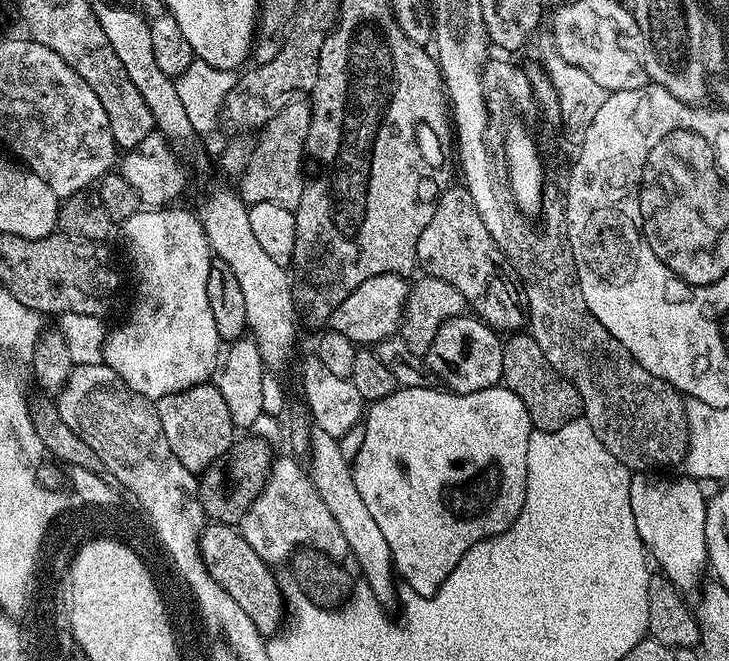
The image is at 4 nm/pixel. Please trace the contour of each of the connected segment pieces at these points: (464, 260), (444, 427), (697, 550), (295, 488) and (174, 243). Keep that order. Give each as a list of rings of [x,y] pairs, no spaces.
[[[462,186],[445,187],[436,202],[434,218],[422,230],[422,238],[418,238],[416,262],[427,275],[455,286],[465,305],[497,333],[516,334],[525,327],[528,310],[521,285],[505,259],[503,247],[496,241],[467,190]]]
[[[429,386],[426,388],[397,387],[395,392],[375,401],[367,409],[363,425],[366,438],[362,438],[362,450],[358,450],[356,459],[351,461],[354,486],[358,486],[358,494],[362,494],[362,502],[366,502],[374,522],[378,522],[378,530],[382,530],[382,535],[386,538],[386,546],[390,546],[392,567],[398,573],[399,579],[401,581],[404,579],[408,583],[407,587],[418,595],[432,596],[442,586],[442,582],[450,578],[454,566],[462,562],[466,550],[470,550],[486,538],[502,534],[515,522],[518,514],[522,514],[522,506],[526,502],[526,450],[534,431],[532,420],[528,416],[526,406],[522,406],[522,398],[518,398],[518,394],[514,394],[509,388],[503,386],[478,390],[470,394],[449,392],[436,386]]]
[[[633,471],[630,482],[630,511],[634,514],[634,526],[642,538],[645,549],[651,559],[660,563],[659,571],[669,576],[676,587],[681,590],[697,587],[696,578],[700,570],[708,564],[708,547],[706,546],[706,510],[708,500],[702,489],[701,481],[692,479],[687,474],[680,476],[658,476],[655,471]]]
[[[277,455],[272,462],[272,473],[265,488],[253,505],[238,523],[238,530],[250,542],[250,547],[258,558],[262,558],[269,566],[277,566],[289,559],[292,553],[301,550],[320,552],[332,560],[341,562],[349,559],[346,537],[334,522],[326,502],[322,502],[318,490],[314,490],[314,482],[308,469],[292,456]]]
[[[180,206],[141,210],[123,221],[128,256],[136,271],[136,301],[124,324],[118,325],[113,332],[111,329],[104,337],[103,363],[111,366],[130,390],[153,402],[166,394],[178,394],[190,390],[190,386],[209,383],[222,356],[222,341],[214,327],[214,314],[210,314],[210,298],[206,298],[206,274],[210,274],[210,262],[214,258],[212,247],[208,245],[199,215],[176,207]]]

